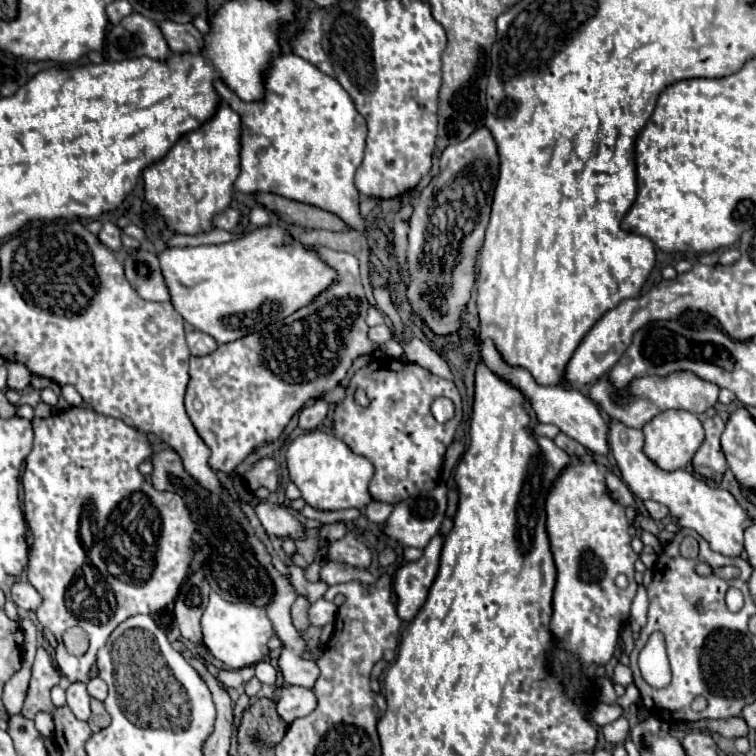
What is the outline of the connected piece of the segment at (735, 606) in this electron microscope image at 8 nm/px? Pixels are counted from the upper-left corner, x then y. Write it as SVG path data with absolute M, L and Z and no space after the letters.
M730 588L728 594L726 594L726 604L728 604L728 608L730 608L732 612L738 612L738 610L742 608L742 594L740 594L740 590Z

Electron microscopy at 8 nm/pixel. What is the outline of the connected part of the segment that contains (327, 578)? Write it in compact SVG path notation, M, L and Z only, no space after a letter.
M328 562L320 570L320 578L328 584L340 584L340 582L350 582L350 580L360 580L360 582L374 582L376 578L362 568L354 568L344 562Z

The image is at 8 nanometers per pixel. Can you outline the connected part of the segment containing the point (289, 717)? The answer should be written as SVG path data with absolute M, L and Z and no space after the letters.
M290 686L290 688L276 690L276 704L278 704L278 714L290 724L296 718L308 716L316 708L318 702L312 690Z

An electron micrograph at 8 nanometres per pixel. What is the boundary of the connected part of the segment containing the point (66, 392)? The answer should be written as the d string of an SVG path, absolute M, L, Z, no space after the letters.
M65 385L61 388L62 396L71 406L80 406L83 402L81 395L72 385Z

